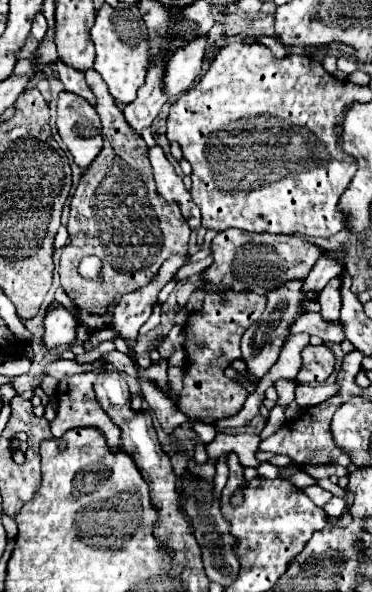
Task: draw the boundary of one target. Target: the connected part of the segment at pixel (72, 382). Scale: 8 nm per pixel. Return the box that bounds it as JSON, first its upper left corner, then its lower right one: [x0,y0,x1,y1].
[51,370,121,450]

